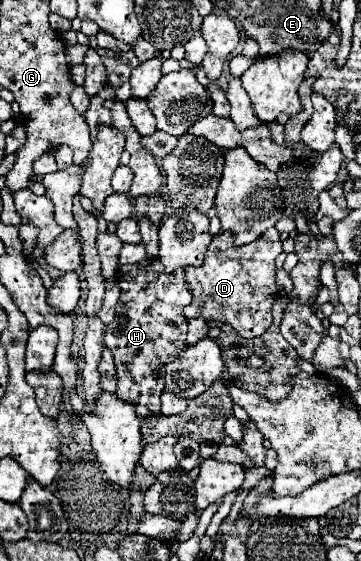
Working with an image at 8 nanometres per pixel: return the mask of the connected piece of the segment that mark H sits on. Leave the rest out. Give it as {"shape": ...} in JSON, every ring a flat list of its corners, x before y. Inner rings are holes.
{"shape":[[147,258,137,264,121,266,119,272,123,278,117,278,121,288,121,298,117,304,115,320,105,328,105,346,113,352,115,368,117,368,117,396,127,402,143,404,153,414,159,412,159,396,165,388,165,366,179,358,179,354,187,348,185,336,187,336,187,318,183,316,183,308,191,302,191,296,187,292,185,274,183,268,177,268,173,274,167,274,163,264,157,258]]}

